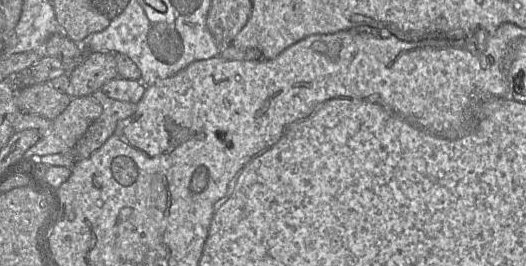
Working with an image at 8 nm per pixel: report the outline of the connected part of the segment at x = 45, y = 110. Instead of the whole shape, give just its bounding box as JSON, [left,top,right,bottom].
[16,83,71,121]

